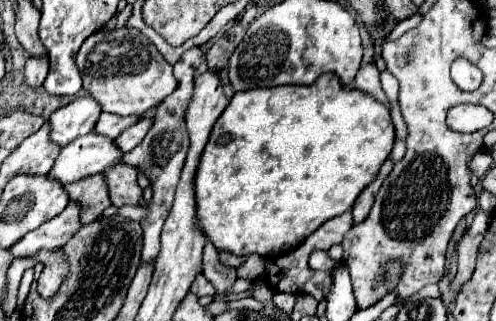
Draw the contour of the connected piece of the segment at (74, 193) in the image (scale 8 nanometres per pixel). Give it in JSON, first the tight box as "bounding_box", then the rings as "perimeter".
{"bounding_box":[65,174,109,224],"perimeter":[[[101,174],[87,176],[79,182],[65,184],[65,192],[69,194],[69,200],[77,202],[81,206],[81,224],[95,222],[103,210],[109,206],[109,194],[107,194],[107,184]]]}

